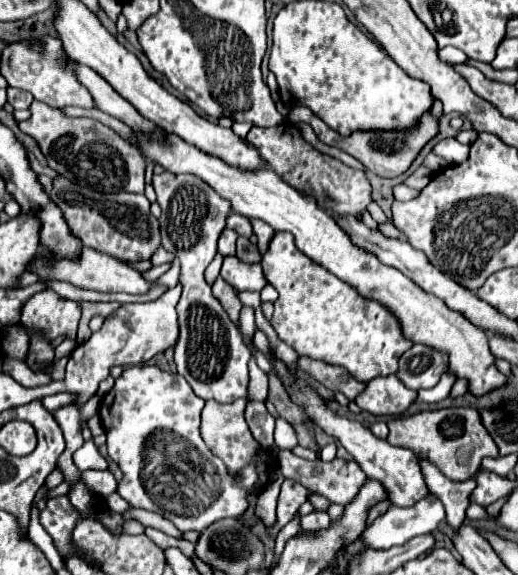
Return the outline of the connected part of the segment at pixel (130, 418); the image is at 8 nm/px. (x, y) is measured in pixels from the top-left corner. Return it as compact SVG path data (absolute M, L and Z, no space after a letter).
M137 365L125 369L123 375L115 381L113 391L103 397L103 403L99 407L99 415L107 431L109 457L117 461L123 471L123 479L117 485L117 493L133 507L163 515L183 533L203 531L219 519L243 515L249 509L247 493L251 493L255 489L255 483L259 481L257 465L249 463L239 475L231 475L225 463L207 449L199 435L203 407L205 401L195 397L195 393L189 389L189 383L181 375L165 373L155 365Z

